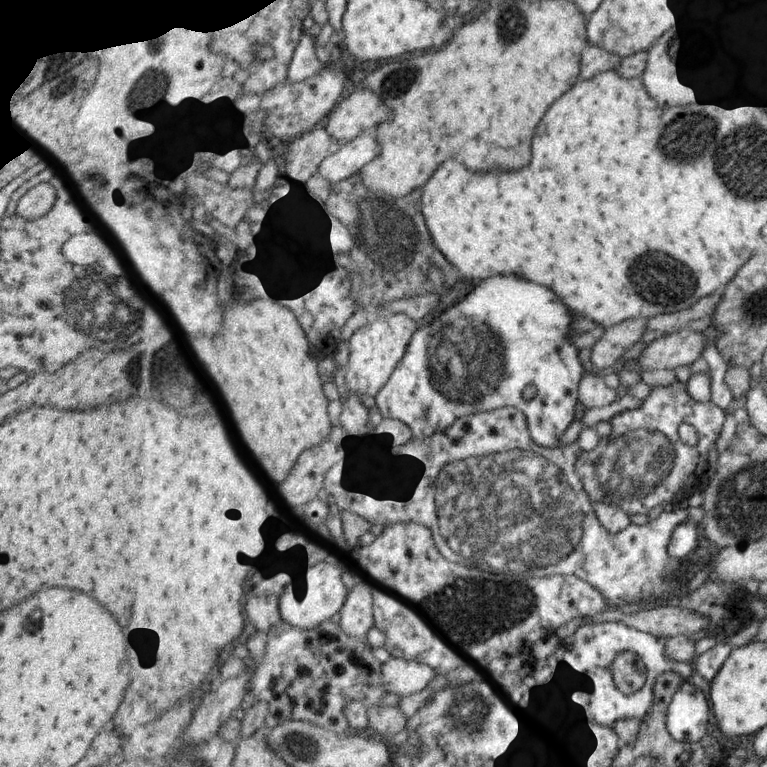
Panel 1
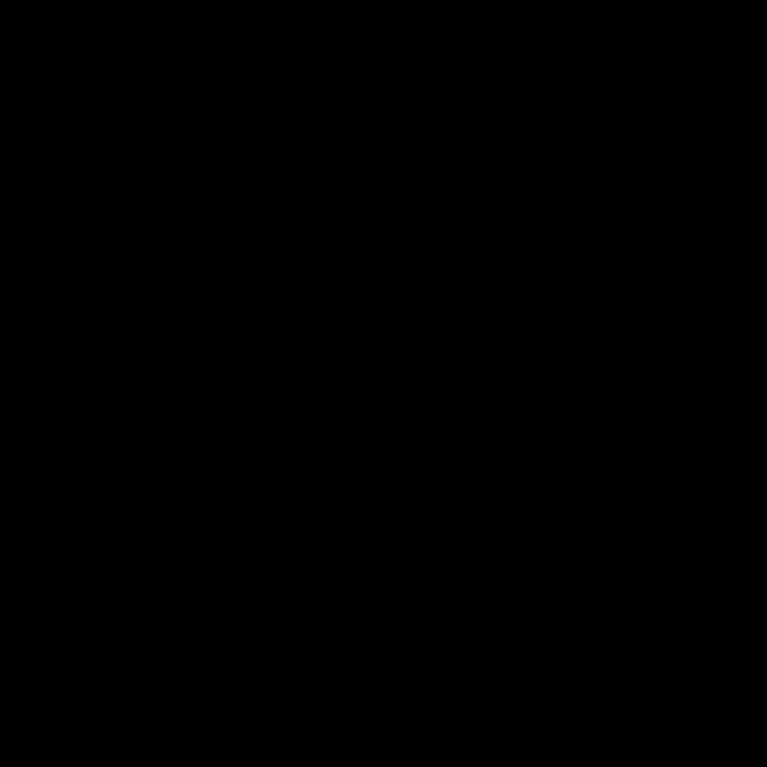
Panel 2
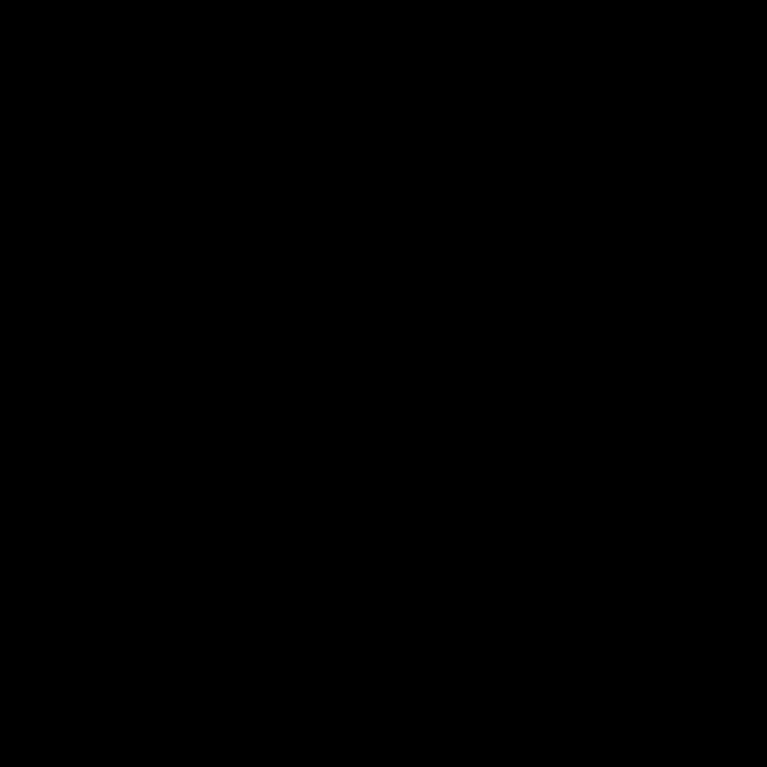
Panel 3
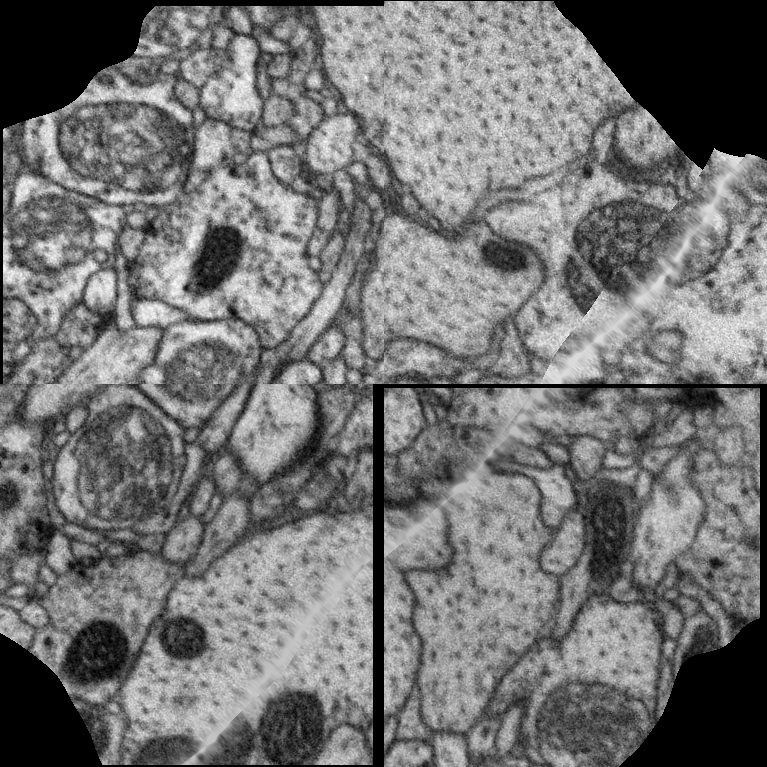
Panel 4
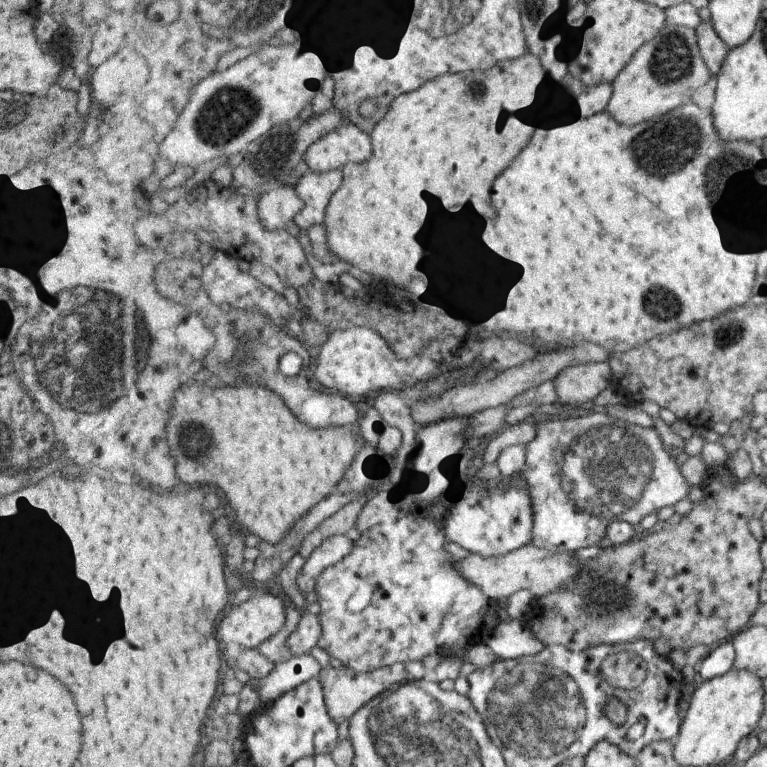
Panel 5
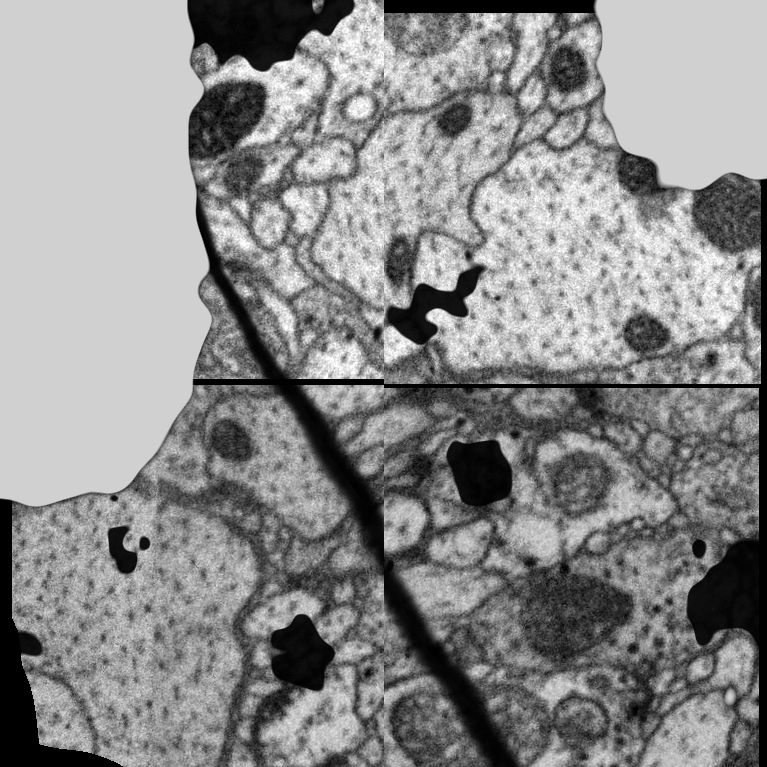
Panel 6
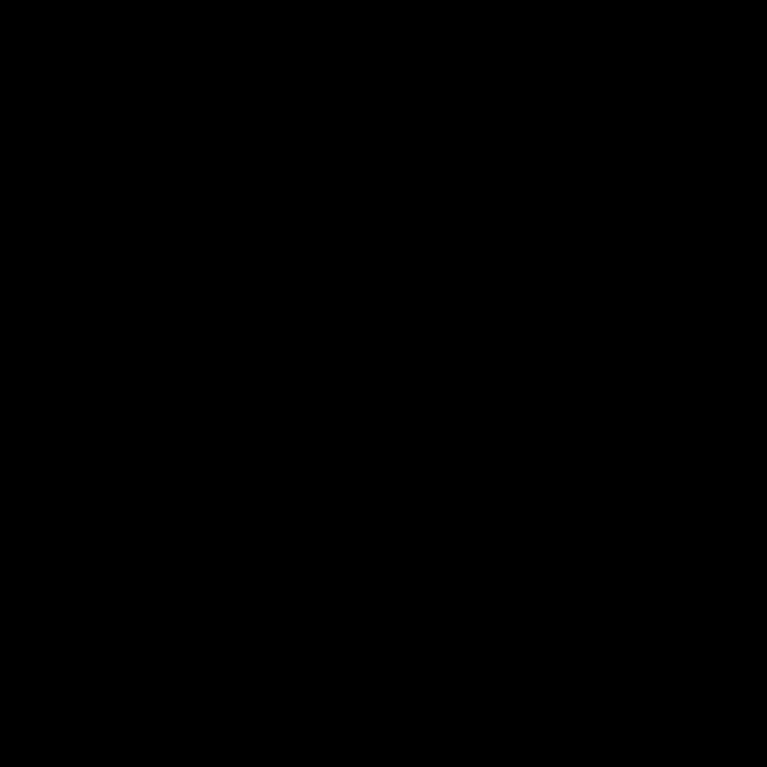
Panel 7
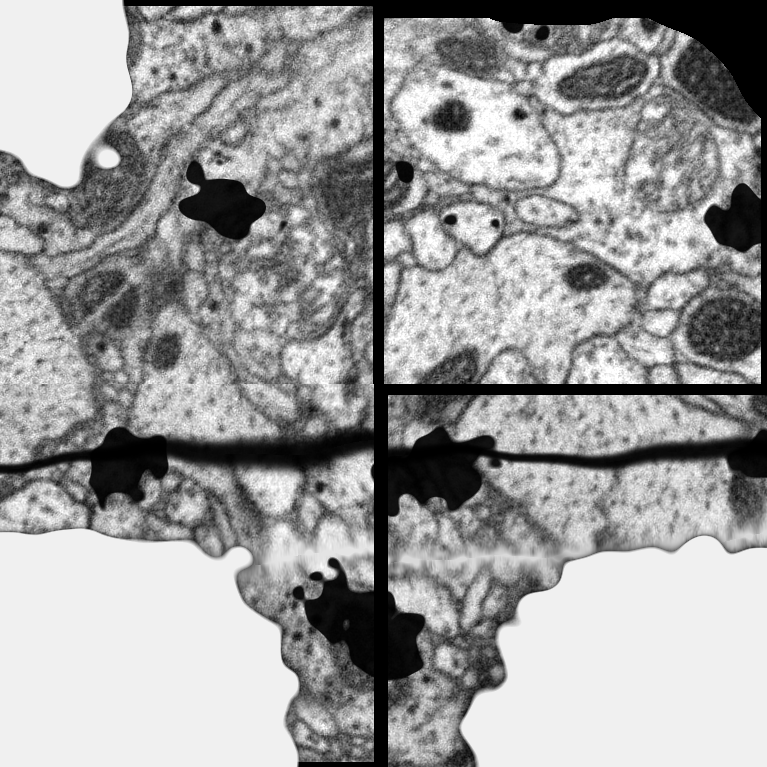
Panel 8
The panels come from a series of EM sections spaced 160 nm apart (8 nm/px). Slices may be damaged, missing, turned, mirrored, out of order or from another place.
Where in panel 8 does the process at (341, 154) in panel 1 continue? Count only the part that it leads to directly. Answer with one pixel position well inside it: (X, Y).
(434, 250)

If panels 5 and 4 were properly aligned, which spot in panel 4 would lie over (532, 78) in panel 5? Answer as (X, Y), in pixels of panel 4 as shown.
(450, 704)

